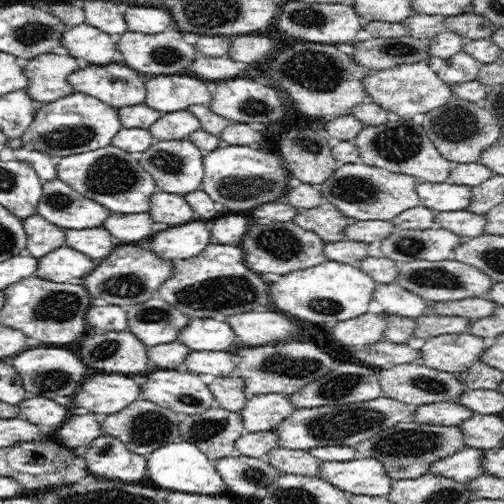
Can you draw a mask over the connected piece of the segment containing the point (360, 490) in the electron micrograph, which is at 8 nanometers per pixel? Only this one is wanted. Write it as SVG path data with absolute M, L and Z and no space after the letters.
M358 458L344 462L321 462L319 476L350 495L387 497L394 480L382 462Z

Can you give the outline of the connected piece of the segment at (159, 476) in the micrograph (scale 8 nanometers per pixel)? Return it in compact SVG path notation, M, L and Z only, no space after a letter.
M170 441L147 457L148 476L159 489L168 492L184 492L196 496L223 496L228 493L226 483L218 474L215 461L210 460L195 444L186 441Z

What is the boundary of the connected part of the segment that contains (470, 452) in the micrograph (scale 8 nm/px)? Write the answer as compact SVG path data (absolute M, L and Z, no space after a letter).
M465 446L452 456L437 460L430 465L429 472L446 476L461 483L486 475L483 467L484 451Z

